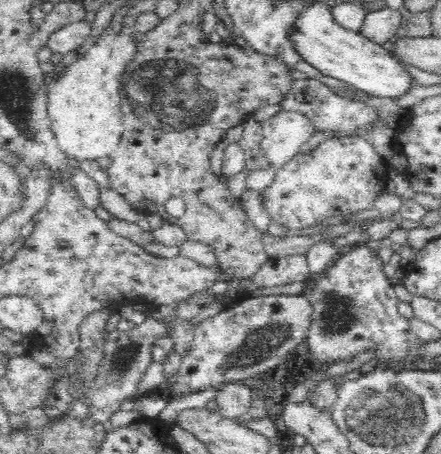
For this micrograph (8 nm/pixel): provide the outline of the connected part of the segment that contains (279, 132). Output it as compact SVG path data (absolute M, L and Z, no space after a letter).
M283 111L262 122L260 150L275 170L287 164L309 137L310 123L296 112Z

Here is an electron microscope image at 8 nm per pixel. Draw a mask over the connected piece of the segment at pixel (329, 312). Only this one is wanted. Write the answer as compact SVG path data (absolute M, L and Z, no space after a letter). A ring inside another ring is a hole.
M362 243L357 244L356 248L346 255L342 255L333 266L326 268L326 272L320 274L320 280L316 282L314 289L308 293L308 297L314 303L315 312L307 344L310 346L314 358L318 361L325 363L332 360L348 359L354 354L370 348L379 350L377 360L383 362L384 368L390 362L396 364L397 357L402 360L413 361L417 358L415 348L421 341L412 336L408 319L398 312L395 284L384 274L382 262L376 253Z

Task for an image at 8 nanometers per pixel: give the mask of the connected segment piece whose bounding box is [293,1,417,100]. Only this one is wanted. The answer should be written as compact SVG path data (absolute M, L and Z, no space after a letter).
M320 1L302 12L297 28L293 31L293 40L306 60L324 75L349 82L371 97L394 100L410 94L417 84L412 72L408 72L406 66L393 58L382 45L337 24L330 9Z

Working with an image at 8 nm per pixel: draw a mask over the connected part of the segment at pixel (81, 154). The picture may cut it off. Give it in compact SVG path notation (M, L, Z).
M124 31L114 37L106 36L88 51L82 51L79 59L70 64L58 80L51 81L47 114L56 144L66 159L97 162L110 158L120 148L125 125L120 113L119 80L136 48L130 32Z

